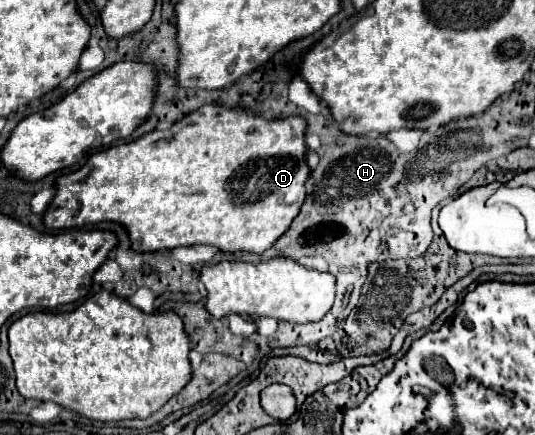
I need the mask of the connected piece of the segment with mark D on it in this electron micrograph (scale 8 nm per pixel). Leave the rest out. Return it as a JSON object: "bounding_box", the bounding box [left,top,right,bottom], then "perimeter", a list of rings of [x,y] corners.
{"bounding_box":[44,105,310,253],"perimeter":[[[204,105],[184,119],[176,121],[170,129],[164,131],[152,131],[140,139],[134,139],[130,143],[112,145],[104,151],[94,153],[86,165],[74,173],[62,175],[56,181],[56,197],[48,205],[44,213],[44,223],[54,229],[68,229],[68,227],[80,227],[86,223],[98,223],[98,221],[122,221],[122,225],[128,229],[132,247],[140,253],[146,251],[162,251],[162,249],[174,249],[180,245],[212,245],[220,251],[246,251],[246,253],[264,253],[270,249],[280,235],[292,225],[294,217],[300,213],[304,201],[306,201],[306,179],[310,177],[310,167],[306,163],[306,119],[302,117],[284,117],[284,119],[264,119],[260,115],[248,113],[244,107],[220,107],[220,105]]]}

